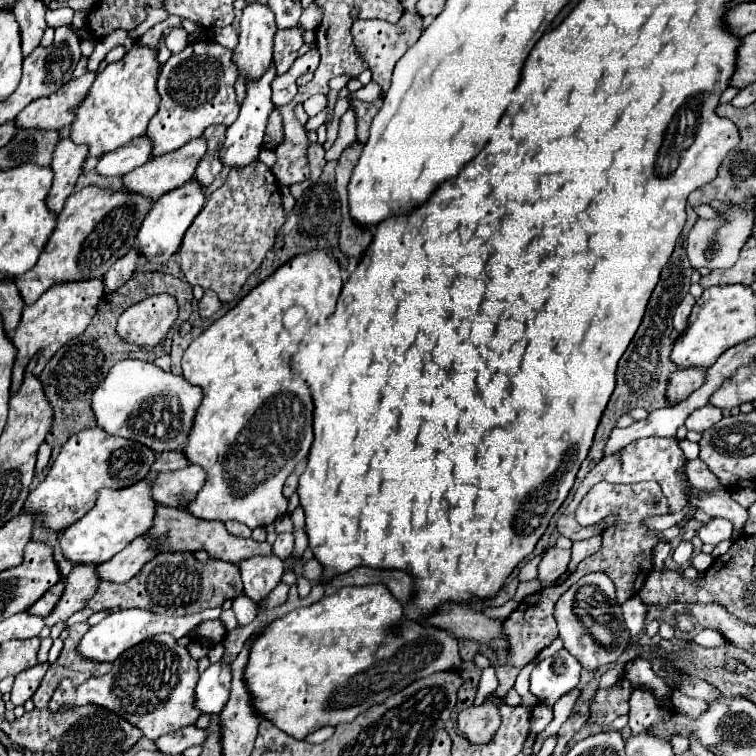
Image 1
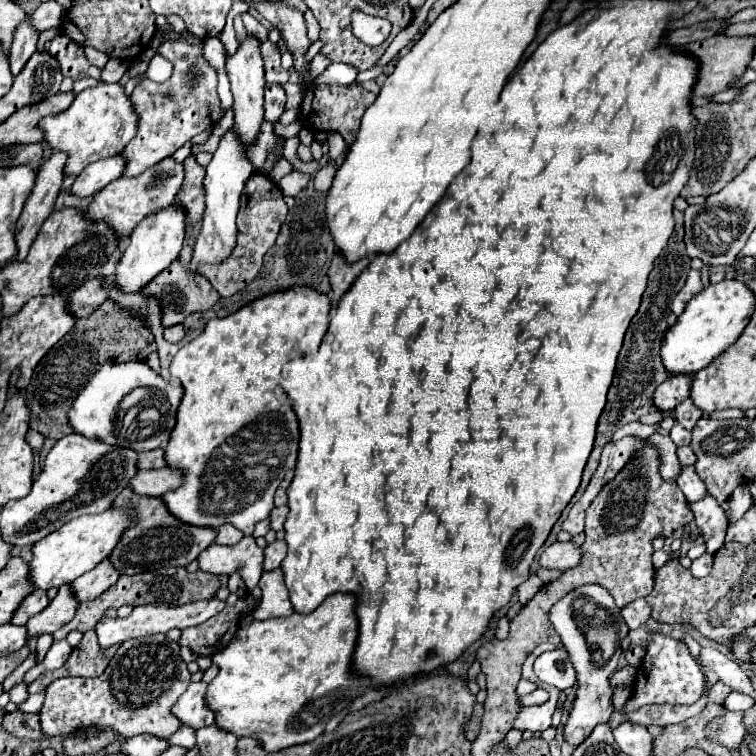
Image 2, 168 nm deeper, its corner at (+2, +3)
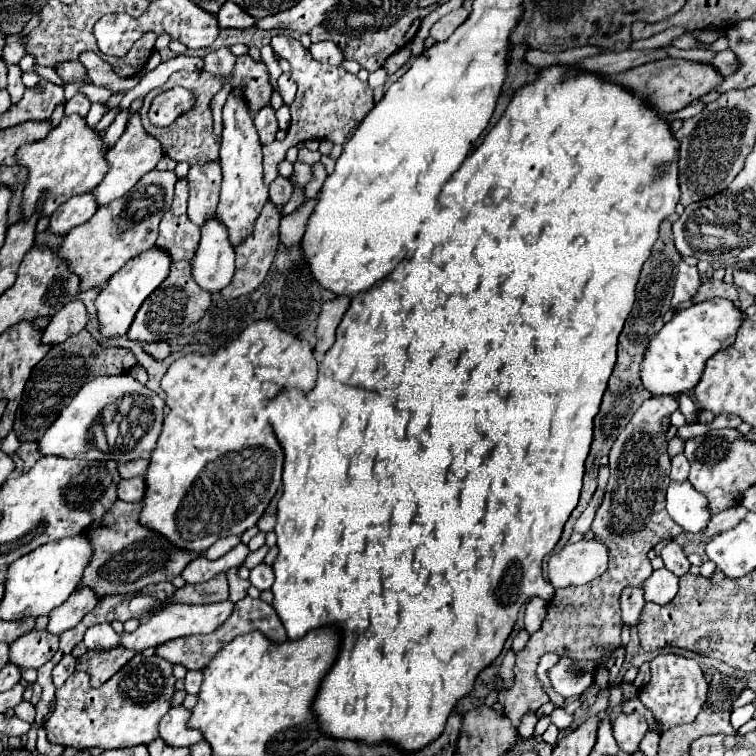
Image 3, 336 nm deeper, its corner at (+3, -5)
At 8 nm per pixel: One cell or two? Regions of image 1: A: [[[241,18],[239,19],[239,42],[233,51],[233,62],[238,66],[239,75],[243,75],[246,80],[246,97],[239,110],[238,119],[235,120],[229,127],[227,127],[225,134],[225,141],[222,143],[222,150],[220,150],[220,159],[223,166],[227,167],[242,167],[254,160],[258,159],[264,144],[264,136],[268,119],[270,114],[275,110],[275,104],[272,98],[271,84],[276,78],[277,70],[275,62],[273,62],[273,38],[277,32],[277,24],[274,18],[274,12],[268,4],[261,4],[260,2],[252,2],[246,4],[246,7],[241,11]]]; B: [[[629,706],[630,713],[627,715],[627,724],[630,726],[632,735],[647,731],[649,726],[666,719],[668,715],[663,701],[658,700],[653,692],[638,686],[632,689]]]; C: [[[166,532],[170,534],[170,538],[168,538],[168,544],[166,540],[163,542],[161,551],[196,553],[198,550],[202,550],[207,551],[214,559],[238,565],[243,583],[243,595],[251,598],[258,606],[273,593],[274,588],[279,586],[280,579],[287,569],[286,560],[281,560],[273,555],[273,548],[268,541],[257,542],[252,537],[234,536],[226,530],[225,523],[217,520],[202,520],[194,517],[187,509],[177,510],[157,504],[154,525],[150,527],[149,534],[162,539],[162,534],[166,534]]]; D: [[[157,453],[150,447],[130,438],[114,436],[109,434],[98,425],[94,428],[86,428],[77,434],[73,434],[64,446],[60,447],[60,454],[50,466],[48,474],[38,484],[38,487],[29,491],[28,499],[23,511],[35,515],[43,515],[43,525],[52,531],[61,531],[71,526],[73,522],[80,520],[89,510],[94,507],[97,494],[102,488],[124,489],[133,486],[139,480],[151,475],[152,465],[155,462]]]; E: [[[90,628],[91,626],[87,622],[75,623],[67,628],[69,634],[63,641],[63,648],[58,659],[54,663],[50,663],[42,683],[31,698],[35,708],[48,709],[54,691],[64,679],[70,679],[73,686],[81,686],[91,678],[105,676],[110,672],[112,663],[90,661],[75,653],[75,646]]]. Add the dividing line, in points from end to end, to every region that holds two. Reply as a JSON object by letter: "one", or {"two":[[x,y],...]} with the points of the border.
{"A":{"two":[[272,61],[262,73],[246,83]]},"B":"one","C":{"two":[[272,555],[256,554],[237,564]]},"D":"one","E":"one"}

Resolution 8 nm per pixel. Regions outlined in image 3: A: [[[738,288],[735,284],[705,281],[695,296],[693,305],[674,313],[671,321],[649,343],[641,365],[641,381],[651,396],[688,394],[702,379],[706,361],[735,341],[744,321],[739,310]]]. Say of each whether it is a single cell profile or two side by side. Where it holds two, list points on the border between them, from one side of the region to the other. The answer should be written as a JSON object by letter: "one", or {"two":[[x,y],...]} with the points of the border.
{"A":{"two":[[694,302],[721,296],[728,298],[738,308]]}}

